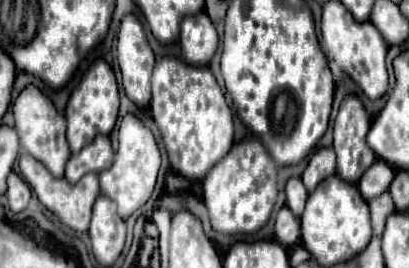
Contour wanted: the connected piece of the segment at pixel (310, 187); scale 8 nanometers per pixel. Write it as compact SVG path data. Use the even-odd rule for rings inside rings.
M322 148L310 158L310 162L302 174L302 182L308 192L314 192L316 186L324 178L332 176L334 172L336 172L336 154L332 148Z

